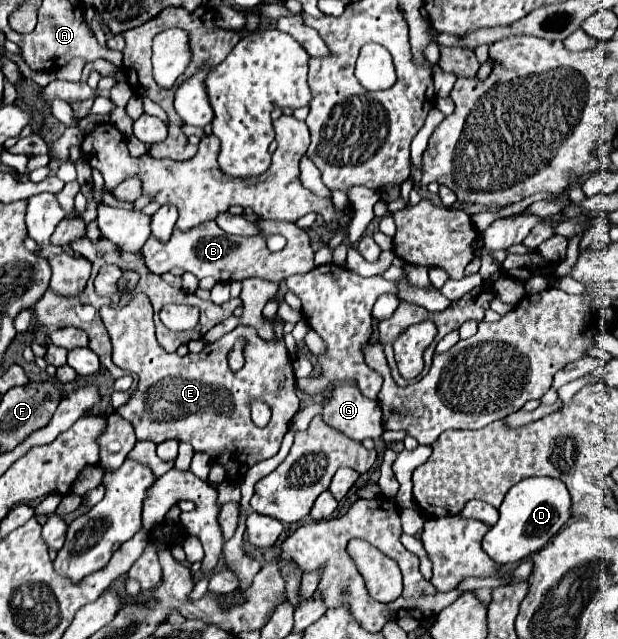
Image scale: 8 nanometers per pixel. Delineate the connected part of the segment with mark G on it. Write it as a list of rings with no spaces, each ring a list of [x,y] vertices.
[[[345,383],[333,387],[329,399],[323,403],[321,417],[327,425],[355,441],[367,437],[379,439],[383,435],[379,403],[365,397],[357,385]]]

